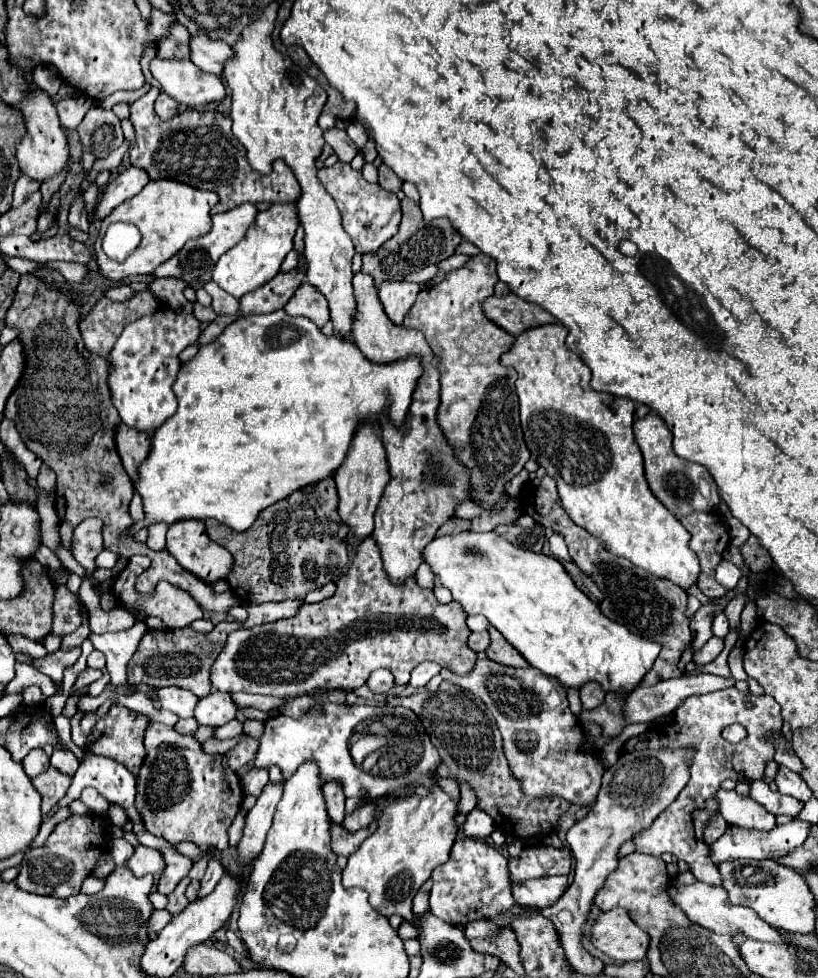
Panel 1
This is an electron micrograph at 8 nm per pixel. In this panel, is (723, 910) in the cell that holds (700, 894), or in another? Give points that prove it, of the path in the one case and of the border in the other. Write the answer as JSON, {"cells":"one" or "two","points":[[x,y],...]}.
{"cells":"one","points":[[712,903]]}

